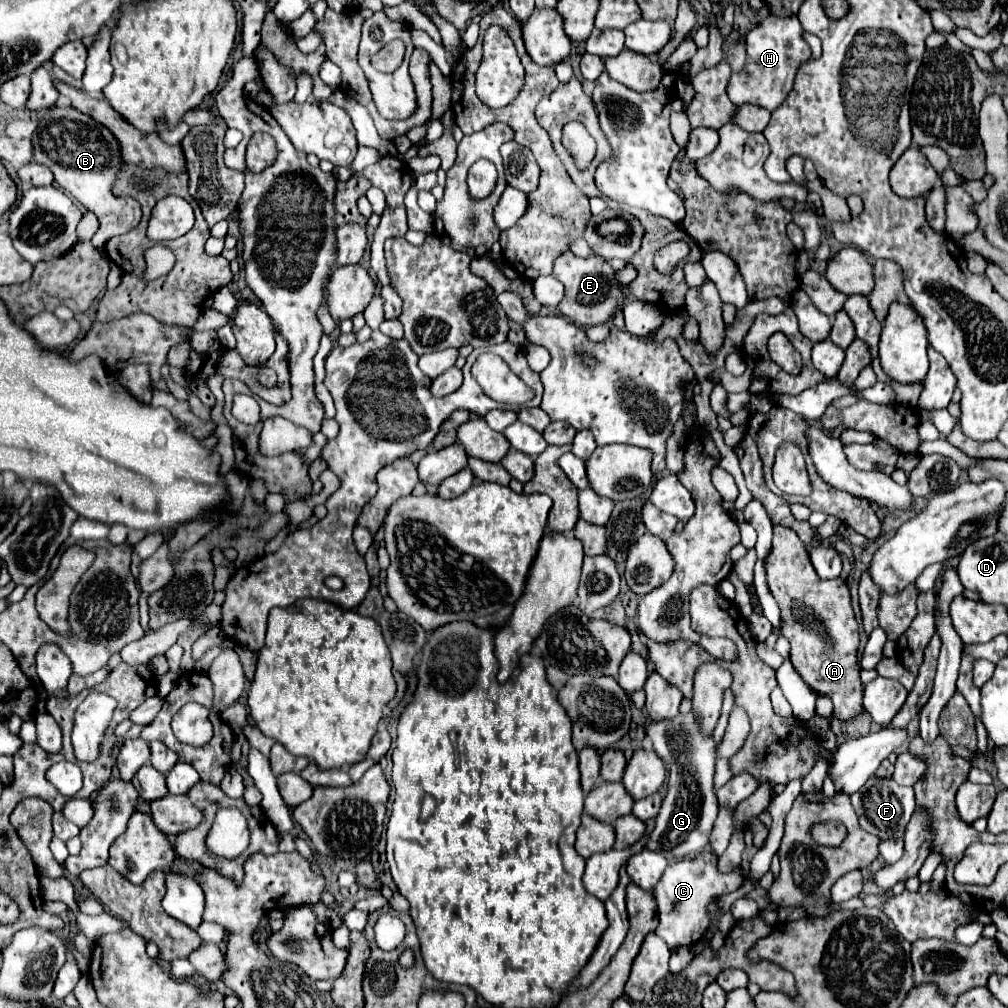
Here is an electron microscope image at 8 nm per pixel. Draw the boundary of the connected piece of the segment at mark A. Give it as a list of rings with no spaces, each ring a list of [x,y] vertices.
[[[785,526],[773,528],[773,550],[765,558],[767,584],[781,608],[781,634],[791,642],[791,662],[799,676],[819,694],[833,700],[833,716],[849,720],[863,710],[859,682],[859,632],[851,608],[851,594],[843,578],[821,580],[813,574],[809,550],[797,534]]]

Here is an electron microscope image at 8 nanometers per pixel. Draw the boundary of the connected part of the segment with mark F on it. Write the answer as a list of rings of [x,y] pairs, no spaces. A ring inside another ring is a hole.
[[[869,778],[865,786],[851,796],[853,808],[857,812],[859,824],[869,834],[885,840],[885,838],[903,838],[905,826],[911,820],[911,814],[915,810],[915,794],[911,788],[895,784],[891,778]]]

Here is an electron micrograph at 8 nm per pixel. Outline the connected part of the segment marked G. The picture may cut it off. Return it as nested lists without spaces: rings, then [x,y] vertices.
[[[691,712],[677,714],[673,720],[665,722],[651,722],[647,736],[653,750],[669,764],[669,792],[645,848],[659,852],[665,858],[681,858],[691,852],[701,852],[709,844],[709,834],[717,818],[717,796],[713,790],[717,744],[711,736],[701,736]]]

